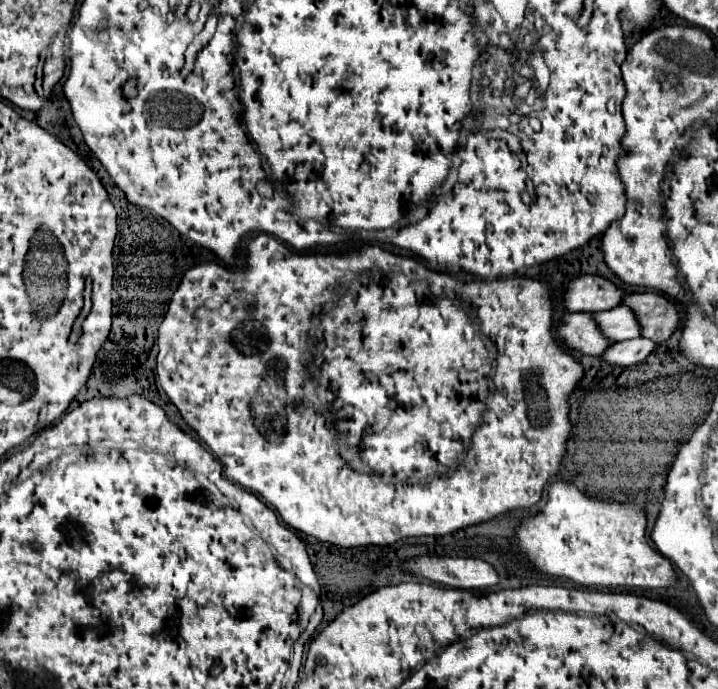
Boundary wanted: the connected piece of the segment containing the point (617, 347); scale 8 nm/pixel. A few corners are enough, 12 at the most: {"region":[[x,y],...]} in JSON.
{"region":[[646,338],[616,342],[600,358],[612,366],[646,360],[654,342]]}

